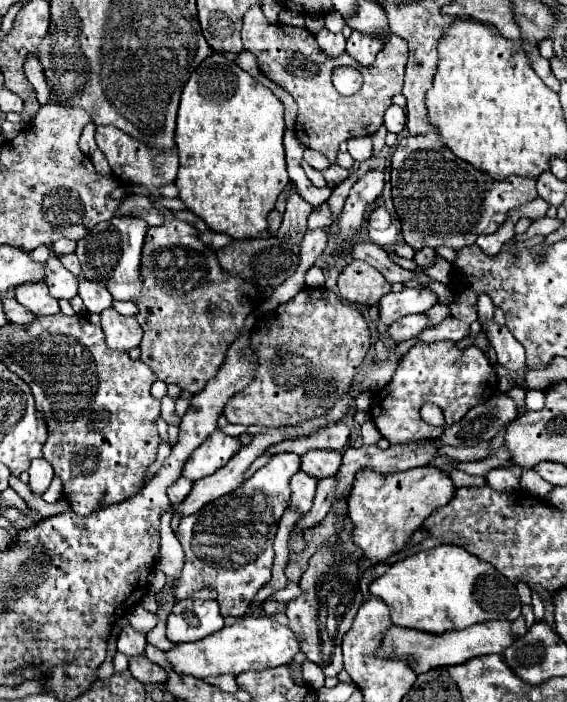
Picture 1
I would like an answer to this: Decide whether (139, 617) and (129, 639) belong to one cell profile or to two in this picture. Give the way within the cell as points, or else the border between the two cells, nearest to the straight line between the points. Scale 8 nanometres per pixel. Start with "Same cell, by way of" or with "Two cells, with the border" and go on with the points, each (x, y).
Two cells, with the border (126, 622), (129, 622), (135, 629), (142, 631), (146, 635)

